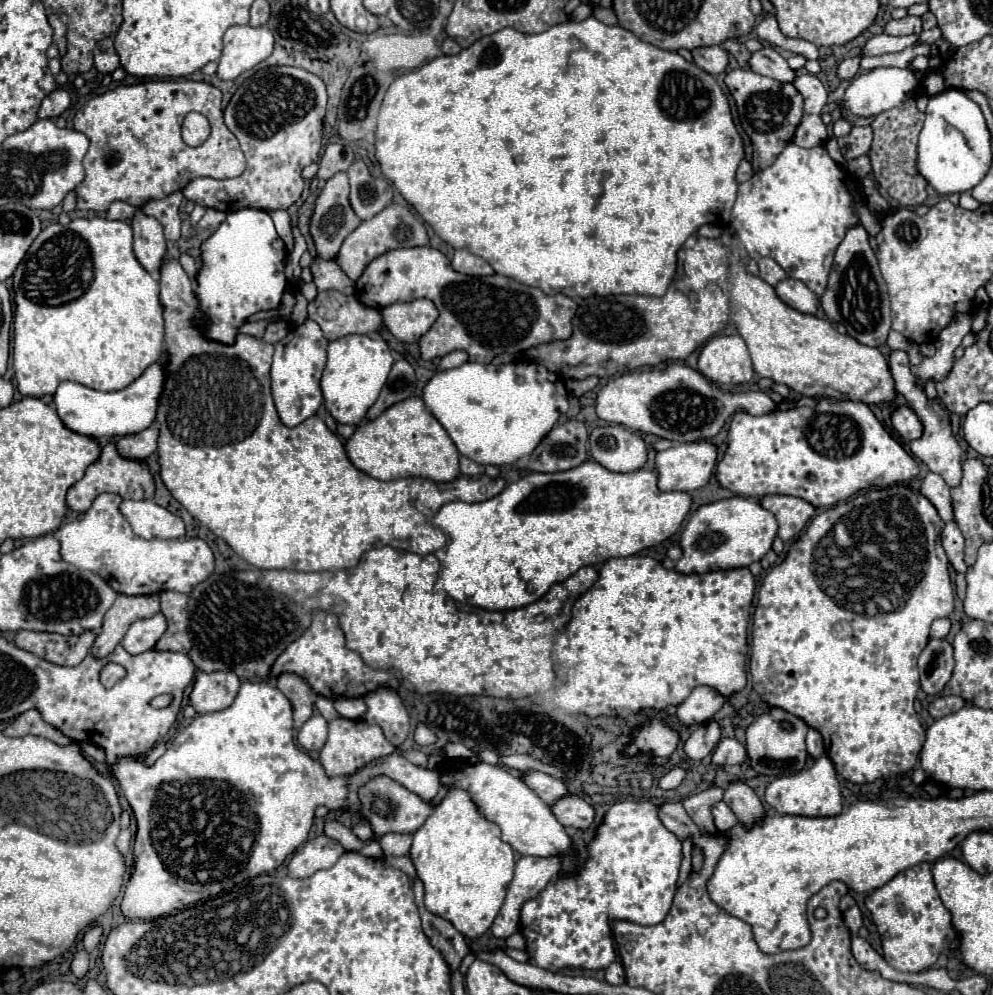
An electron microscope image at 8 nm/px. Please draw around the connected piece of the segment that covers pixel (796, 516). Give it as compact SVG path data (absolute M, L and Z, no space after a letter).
M765 495L759 505L767 511L771 511L779 523L777 535L787 543L795 539L807 521L815 515L815 507L807 501L791 495Z

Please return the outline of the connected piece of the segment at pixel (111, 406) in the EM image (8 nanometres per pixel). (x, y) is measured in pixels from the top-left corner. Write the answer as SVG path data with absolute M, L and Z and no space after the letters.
M165 353L141 377L121 391L101 393L75 381L59 383L53 395L59 419L67 429L87 437L123 437L147 429L153 423L153 409L157 409L157 393L161 393L161 361L165 361Z

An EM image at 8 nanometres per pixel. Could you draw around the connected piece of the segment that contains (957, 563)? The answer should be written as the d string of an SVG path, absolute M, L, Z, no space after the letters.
M949 521L945 525L945 529L941 533L941 545L943 545L943 549L945 549L947 557L949 557L949 563L955 567L955 571L965 573L968 569L965 561L963 561L965 543L963 543L963 535L961 535L961 531L959 531L955 521Z

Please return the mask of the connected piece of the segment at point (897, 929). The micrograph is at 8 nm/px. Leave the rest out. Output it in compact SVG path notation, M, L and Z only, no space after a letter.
M919 863L901 871L887 885L875 889L865 899L865 905L871 911L871 917L881 935L883 957L897 971L919 973L931 967L937 961L937 955L947 951L955 939L951 913L939 899L929 863Z

